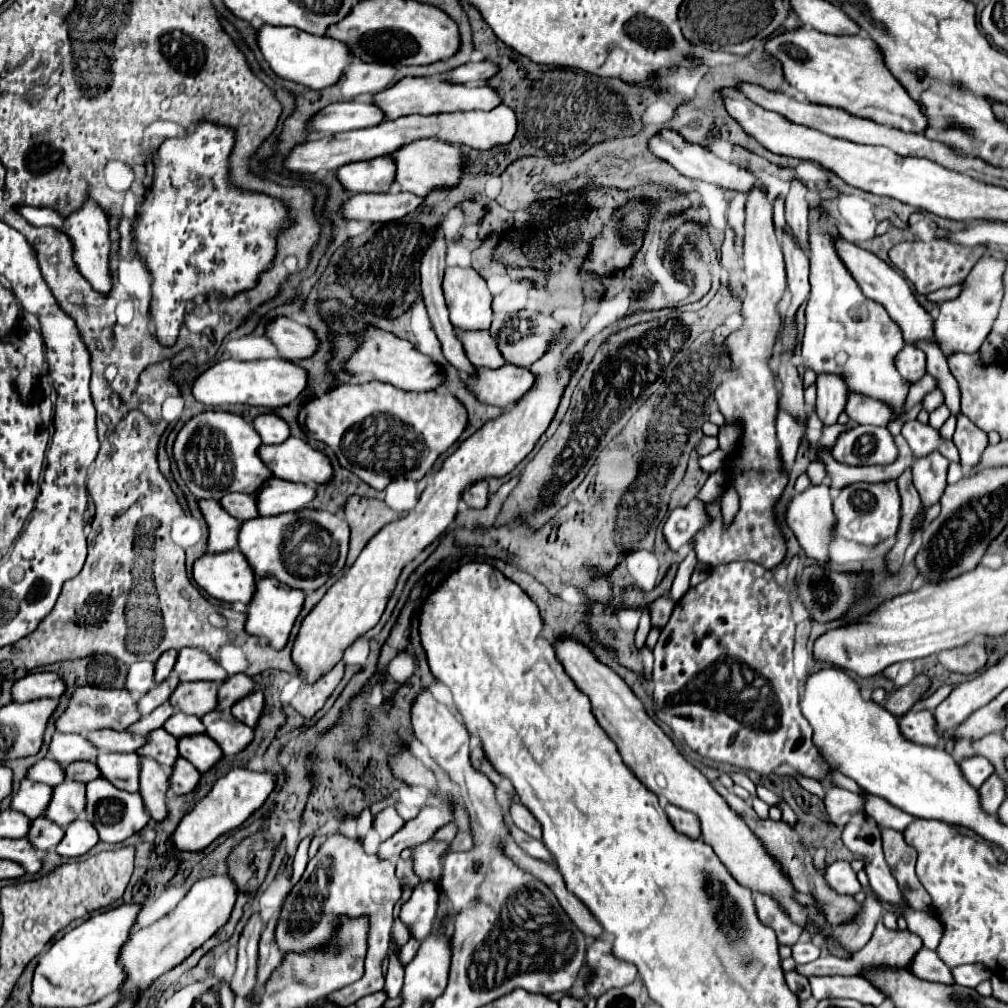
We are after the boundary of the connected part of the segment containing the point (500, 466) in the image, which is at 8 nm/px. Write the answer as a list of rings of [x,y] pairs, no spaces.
[[[569,324],[553,336],[547,354],[529,366],[535,376],[535,386],[527,390],[515,408],[503,412],[495,420],[489,420],[473,436],[461,442],[461,446],[433,474],[433,480],[423,490],[415,510],[383,526],[367,542],[355,564],[339,580],[335,580],[319,604],[303,618],[291,648],[291,658],[299,668],[299,674],[305,676],[307,684],[315,684],[321,676],[325,676],[341,660],[343,650],[379,622],[401,568],[447,530],[457,514],[461,492],[475,480],[509,474],[533,450],[539,436],[551,424],[569,380],[581,364],[581,358],[567,358],[567,350],[575,336],[577,332]]]

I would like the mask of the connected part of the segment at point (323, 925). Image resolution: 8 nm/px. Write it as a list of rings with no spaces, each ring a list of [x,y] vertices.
[[[339,832],[327,836],[321,844],[317,856],[313,856],[307,864],[303,878],[289,892],[281,918],[277,924],[277,944],[281,952],[303,952],[313,946],[325,944],[333,930],[337,928],[337,916],[361,916],[367,914],[371,922],[369,932],[369,950],[365,958],[365,976],[353,986],[341,988],[327,996],[325,1000],[333,1000],[339,1006],[349,1006],[359,998],[379,992],[385,986],[385,976],[381,964],[387,956],[391,924],[393,924],[393,906],[401,898],[401,884],[395,874],[395,866],[389,860],[379,860],[377,856],[369,856],[363,850],[363,842],[359,838],[349,838]]]

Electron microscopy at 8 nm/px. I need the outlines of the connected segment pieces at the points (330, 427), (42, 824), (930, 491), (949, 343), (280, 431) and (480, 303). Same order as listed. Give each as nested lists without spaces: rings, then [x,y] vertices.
[[[365,382],[365,384],[339,384],[325,394],[311,398],[297,416],[301,430],[307,438],[325,442],[337,456],[339,464],[359,476],[363,482],[373,486],[375,490],[383,490],[395,478],[421,480],[433,466],[439,454],[443,454],[465,430],[467,426],[467,410],[465,406],[451,394],[429,392],[407,392],[397,390],[385,382]]]
[[[33,818],[27,838],[37,850],[53,850],[63,838],[63,828],[59,828],[49,818]]]
[[[929,454],[913,464],[913,484],[921,496],[923,512],[941,500],[947,488],[947,468],[949,462],[941,454]]]
[[[987,254],[983,260],[979,260],[973,266],[969,276],[965,278],[963,284],[967,288],[961,292],[961,296],[941,304],[941,314],[935,320],[935,336],[941,342],[941,350],[945,350],[945,354],[953,354],[953,352],[973,354],[981,348],[981,344],[991,332],[991,326],[997,318],[997,312],[1003,300],[1001,274],[1005,272],[1005,268],[1007,268],[1007,262],[1003,258]]]
[[[259,414],[253,420],[253,428],[259,432],[263,444],[281,444],[289,438],[289,426],[277,414]]]
[[[475,268],[445,270],[443,294],[451,324],[461,330],[485,330],[491,324],[491,292]]]

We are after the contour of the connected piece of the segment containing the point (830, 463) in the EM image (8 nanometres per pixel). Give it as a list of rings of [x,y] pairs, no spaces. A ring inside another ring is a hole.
[[[899,434],[894,438],[897,448],[899,448],[899,456],[893,464],[887,466],[845,466],[841,462],[837,462],[835,458],[831,458],[829,450],[815,450],[815,446],[809,444],[809,452],[817,454],[817,458],[821,458],[821,462],[825,462],[825,470],[827,476],[831,480],[831,488],[843,488],[855,482],[885,482],[885,480],[895,480],[901,476],[901,472],[905,468],[909,468],[909,464],[913,464],[913,452],[909,450],[909,444],[905,442],[905,438]]]

